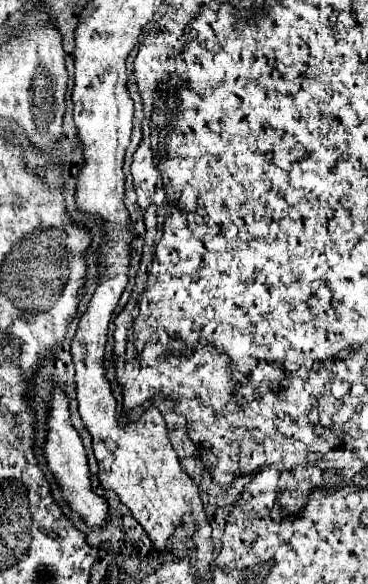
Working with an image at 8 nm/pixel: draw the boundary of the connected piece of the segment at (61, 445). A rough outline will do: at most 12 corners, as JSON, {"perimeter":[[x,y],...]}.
{"perimeter":[[53,394],[45,458],[73,512],[107,524],[67,396]]}

